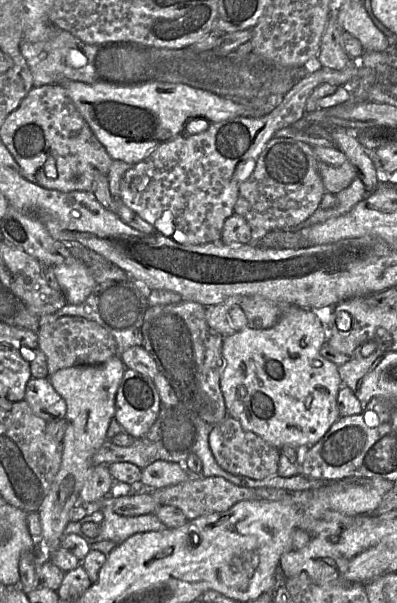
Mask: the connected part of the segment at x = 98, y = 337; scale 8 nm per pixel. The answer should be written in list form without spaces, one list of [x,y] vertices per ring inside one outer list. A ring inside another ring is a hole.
[[[60,317],[52,323],[40,326],[36,333],[38,349],[47,359],[49,376],[69,367],[102,364],[117,355],[114,337],[98,323],[84,317]]]

